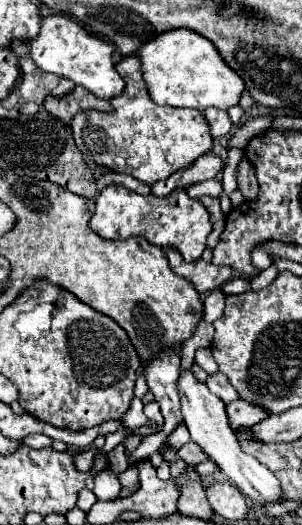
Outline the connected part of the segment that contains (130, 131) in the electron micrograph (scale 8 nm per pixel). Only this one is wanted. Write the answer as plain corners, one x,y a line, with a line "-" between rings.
136,55
122,59
116,65
116,71
124,79
126,87
122,95
112,99
112,105
110,101
104,101
90,91
84,91
84,87
76,87
70,95
62,99
50,95
44,101
44,109
48,113
56,115
64,123
72,121
74,141
88,161
106,165
112,171
132,173
138,181
154,185
160,179
168,179
174,171
186,167
194,159
210,153
210,149
214,147
214,137
210,135
210,125
202,111
156,105
146,91
146,83
140,71
140,59

